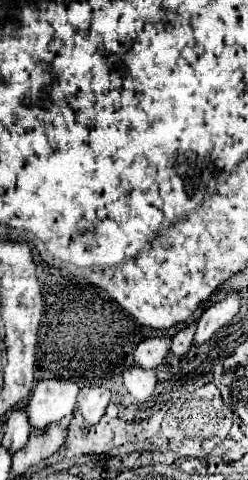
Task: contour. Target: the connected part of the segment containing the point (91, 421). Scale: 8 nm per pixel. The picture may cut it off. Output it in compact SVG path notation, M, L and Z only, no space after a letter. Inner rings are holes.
M84 387L78 393L76 407L82 413L86 425L92 427L100 421L108 403L110 403L110 391L102 389L102 387Z

